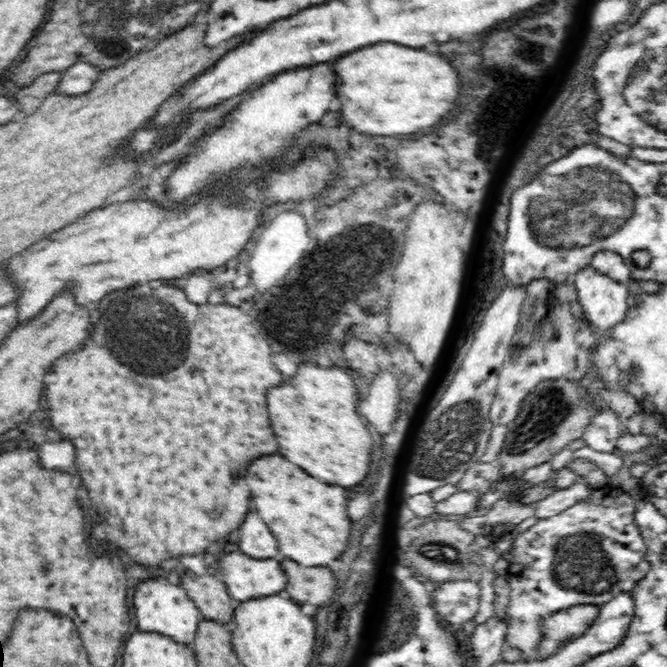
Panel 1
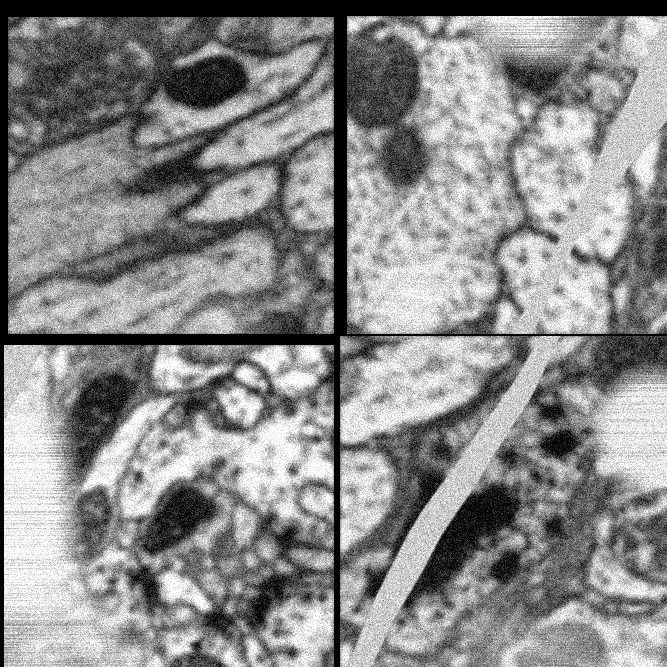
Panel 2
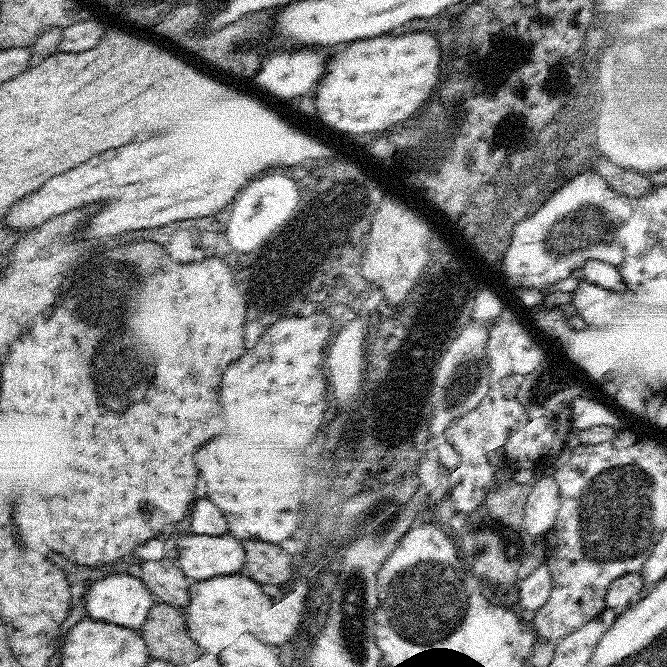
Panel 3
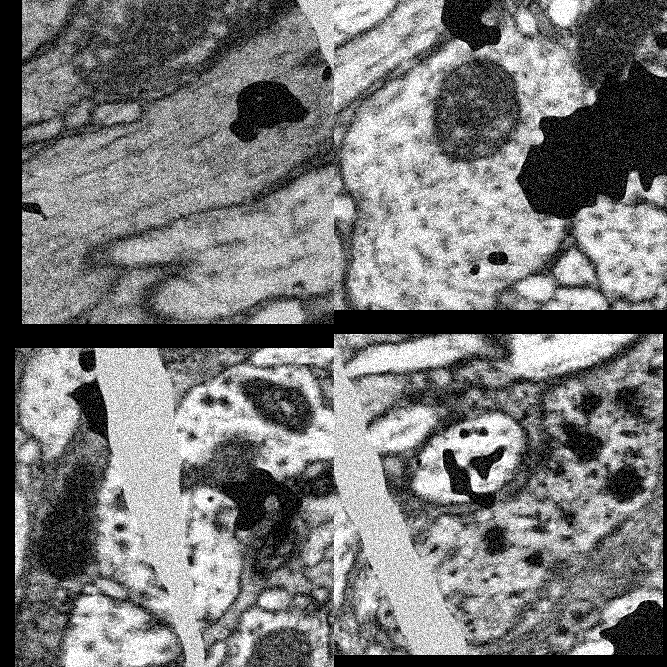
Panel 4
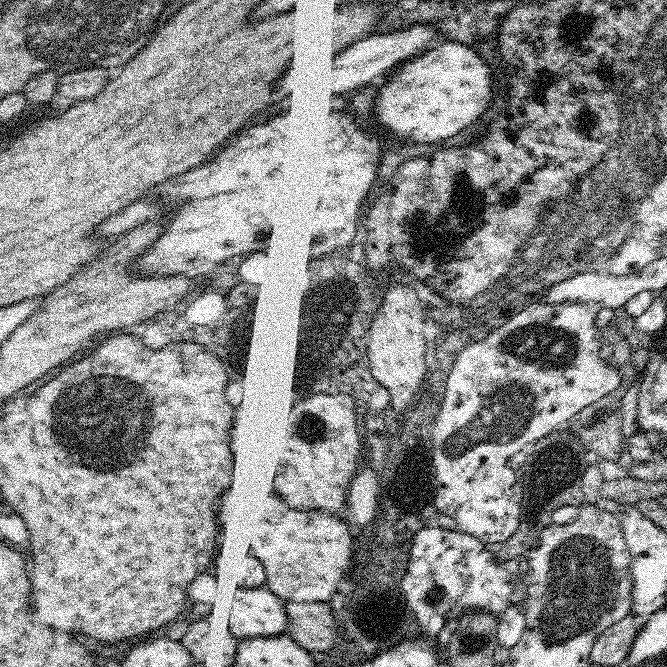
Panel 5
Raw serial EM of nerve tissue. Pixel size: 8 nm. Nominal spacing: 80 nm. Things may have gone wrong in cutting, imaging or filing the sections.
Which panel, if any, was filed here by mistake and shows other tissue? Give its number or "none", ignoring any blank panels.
none

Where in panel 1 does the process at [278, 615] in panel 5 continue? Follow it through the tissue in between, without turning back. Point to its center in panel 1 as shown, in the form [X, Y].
[244, 578]

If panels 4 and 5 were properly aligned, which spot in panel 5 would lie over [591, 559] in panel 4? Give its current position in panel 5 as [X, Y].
[568, 198]

